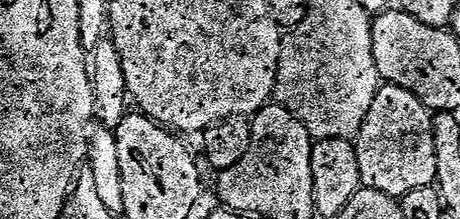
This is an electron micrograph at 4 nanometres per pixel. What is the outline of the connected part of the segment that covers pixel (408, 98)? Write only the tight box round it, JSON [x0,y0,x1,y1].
[355,84,437,199]

